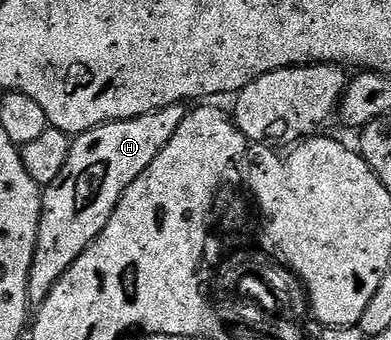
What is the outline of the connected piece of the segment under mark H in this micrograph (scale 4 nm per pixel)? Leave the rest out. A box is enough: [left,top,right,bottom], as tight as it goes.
[29,104,187,307]

